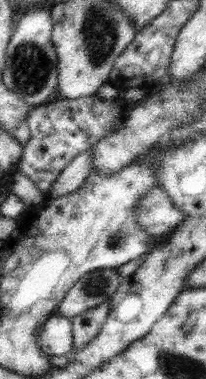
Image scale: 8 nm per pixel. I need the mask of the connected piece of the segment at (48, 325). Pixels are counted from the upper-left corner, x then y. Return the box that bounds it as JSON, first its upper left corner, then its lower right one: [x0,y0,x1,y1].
[38,312,73,357]

